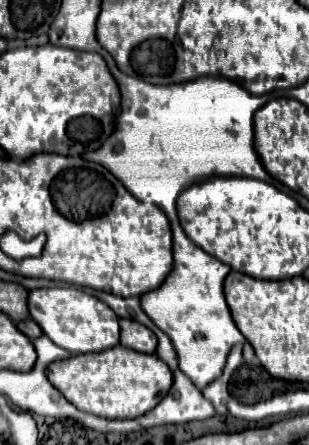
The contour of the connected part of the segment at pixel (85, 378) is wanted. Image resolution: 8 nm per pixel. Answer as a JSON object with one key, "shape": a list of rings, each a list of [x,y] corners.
{"shape":[[[114,346],[94,354],[76,354],[68,360],[52,362],[46,368],[46,376],[76,408],[110,420],[144,416],[172,388],[172,372],[168,364],[164,364],[156,354],[134,352],[124,346]]]}

